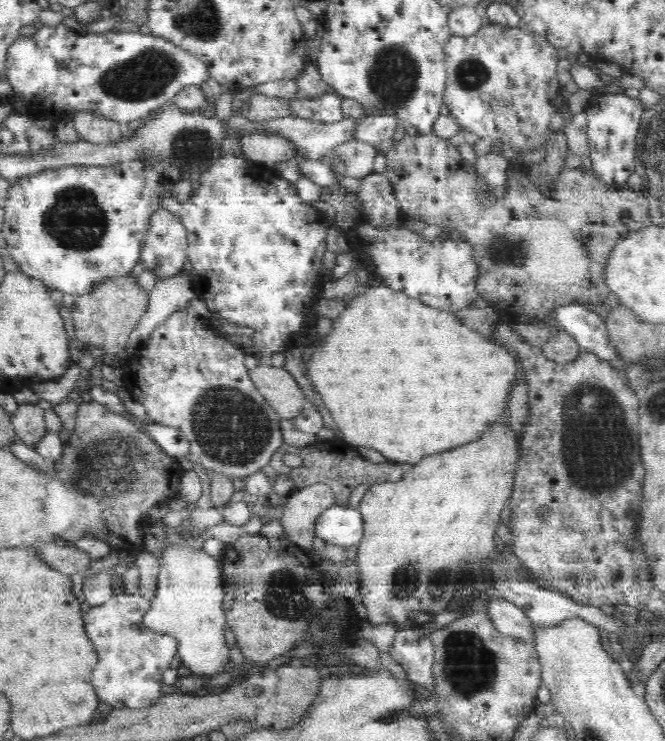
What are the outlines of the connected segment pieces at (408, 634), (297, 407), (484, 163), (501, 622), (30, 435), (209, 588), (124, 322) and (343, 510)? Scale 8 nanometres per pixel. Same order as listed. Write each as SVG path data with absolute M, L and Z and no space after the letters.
M398 629L389 654L406 672L407 678L422 685L427 694L439 694L434 674L434 647L429 635L417 629Z
M267 362L261 363L249 371L249 377L258 392L282 419L298 416L308 402L294 376L284 368L274 368Z
M495 142L492 152L482 154L474 162L476 170L481 172L482 176L490 183L495 194L504 192L504 182L506 182L506 168L509 166L509 160L503 156L503 149L499 142Z
M492 596L486 602L486 610L494 627L502 634L517 636L533 641L533 628L522 608L510 602L507 598Z
M37 404L19 405L11 415L11 421L15 436L30 447L35 447L46 432L44 409Z
M193 544L178 548L166 546L159 562L158 590L151 599L150 610L144 616L143 624L155 632L174 638L180 666L188 668L190 674L204 676L204 680L209 680L216 674L230 671L232 660L226 643L227 621L218 560L203 554Z
M128 273L112 276L91 291L77 295L70 308L77 340L87 347L104 349L108 354L117 356L122 353L125 351L130 332L137 327L140 319L146 314L150 293L140 286L138 277Z
M328 506L318 514L313 525L315 537L344 548L356 545L362 536L362 515L351 506Z

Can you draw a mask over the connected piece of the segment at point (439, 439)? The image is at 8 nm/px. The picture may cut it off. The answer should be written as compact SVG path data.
M388 285L367 288L362 298L360 296L355 297L354 302L350 302L346 306L346 312L340 314L338 320L334 322L334 328L329 334L326 344L320 346L318 352L305 365L306 377L310 380L315 391L321 394L323 403L330 411L336 426L344 435L343 439L348 444L355 447L374 448L374 450L381 452L384 457L388 456L387 459L391 462L415 465L424 456L450 452L458 446L464 446L468 442L474 442L474 440L482 438L482 436L488 434L488 428L498 428L494 424L500 424L504 420L506 402L509 400L512 387L521 378L520 364L510 348L494 343L492 338L488 338L473 328L466 328L455 313L444 308L430 306L423 300L414 298L405 292L394 290Z

